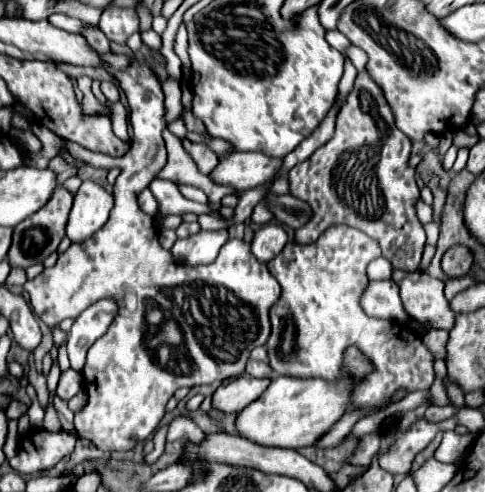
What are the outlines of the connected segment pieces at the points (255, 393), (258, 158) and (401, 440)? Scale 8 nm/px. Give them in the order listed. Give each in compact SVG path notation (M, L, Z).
M242 373L226 383L222 383L212 395L212 407L224 413L242 411L252 399L260 397L260 391L268 385L268 379L252 379L248 373Z
M230 153L218 161L210 179L218 185L230 185L238 191L248 191L270 181L280 169L282 159L272 159L260 153Z
M420 419L418 423L412 425L412 429L396 435L396 443L390 447L386 455L380 457L380 467L392 475L396 473L408 475L412 469L414 455L422 451L434 439L436 433L438 433L436 423L428 423L426 419Z

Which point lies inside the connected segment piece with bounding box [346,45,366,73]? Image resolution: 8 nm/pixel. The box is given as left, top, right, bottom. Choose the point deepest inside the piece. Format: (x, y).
(354, 54)

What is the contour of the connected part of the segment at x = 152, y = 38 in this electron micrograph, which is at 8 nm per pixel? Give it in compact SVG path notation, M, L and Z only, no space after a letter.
M153 29L142 31L140 35L142 35L142 43L144 43L146 47L150 47L150 49L161 48L162 45L161 36L158 35Z

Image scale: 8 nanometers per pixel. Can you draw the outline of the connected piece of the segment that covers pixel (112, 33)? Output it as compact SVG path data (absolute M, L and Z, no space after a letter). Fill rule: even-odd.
M108 5L98 25L112 43L124 45L132 33L139 31L139 17L135 9Z

